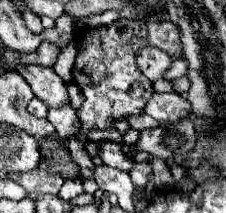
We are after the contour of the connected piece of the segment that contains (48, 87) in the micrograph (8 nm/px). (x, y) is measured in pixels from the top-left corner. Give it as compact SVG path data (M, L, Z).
M29 65L18 67L18 72L28 81L34 95L48 107L70 105L70 95L64 81L54 73L52 67Z

